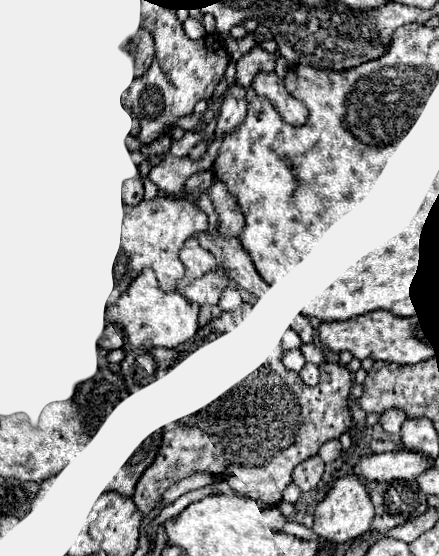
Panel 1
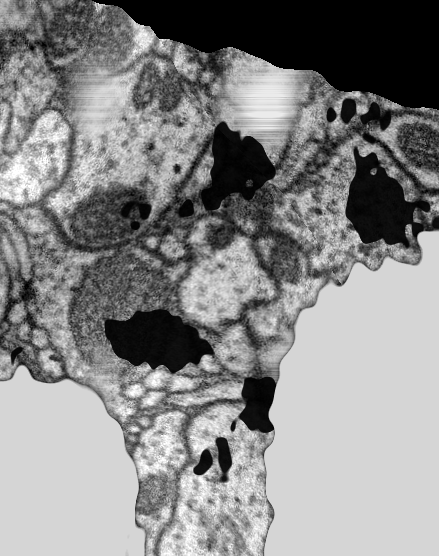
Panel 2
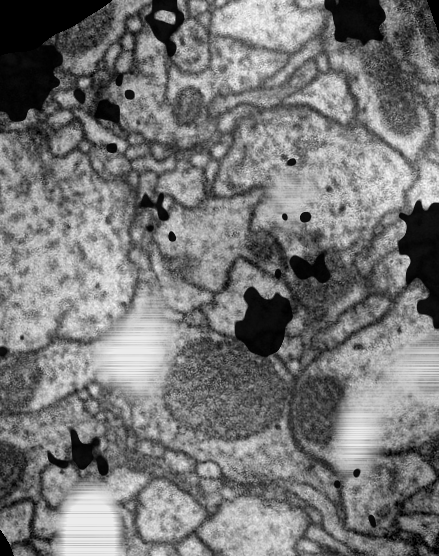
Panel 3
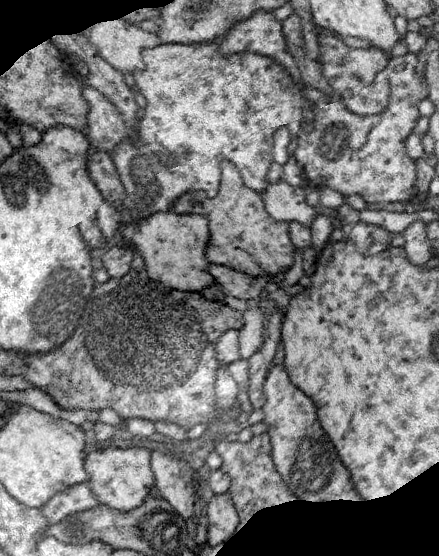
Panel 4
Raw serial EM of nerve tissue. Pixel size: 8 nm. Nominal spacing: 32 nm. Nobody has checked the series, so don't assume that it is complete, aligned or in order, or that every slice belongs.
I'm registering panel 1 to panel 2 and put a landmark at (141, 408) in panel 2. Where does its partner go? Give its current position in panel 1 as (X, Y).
(328, 364)

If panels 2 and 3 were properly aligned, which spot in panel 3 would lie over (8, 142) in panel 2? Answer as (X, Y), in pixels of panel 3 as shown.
(405, 513)

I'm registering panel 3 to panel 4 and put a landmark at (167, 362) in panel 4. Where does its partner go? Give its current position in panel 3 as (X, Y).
(188, 394)

